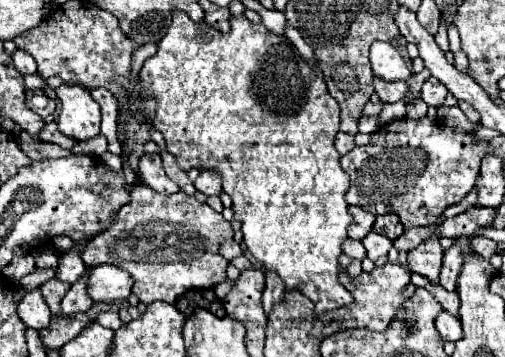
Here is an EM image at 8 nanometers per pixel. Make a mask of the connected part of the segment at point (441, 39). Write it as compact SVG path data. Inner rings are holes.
M441 20L437 34L435 35L435 41L439 45L442 52L445 54L449 49L449 40L447 34L447 27L444 20Z

